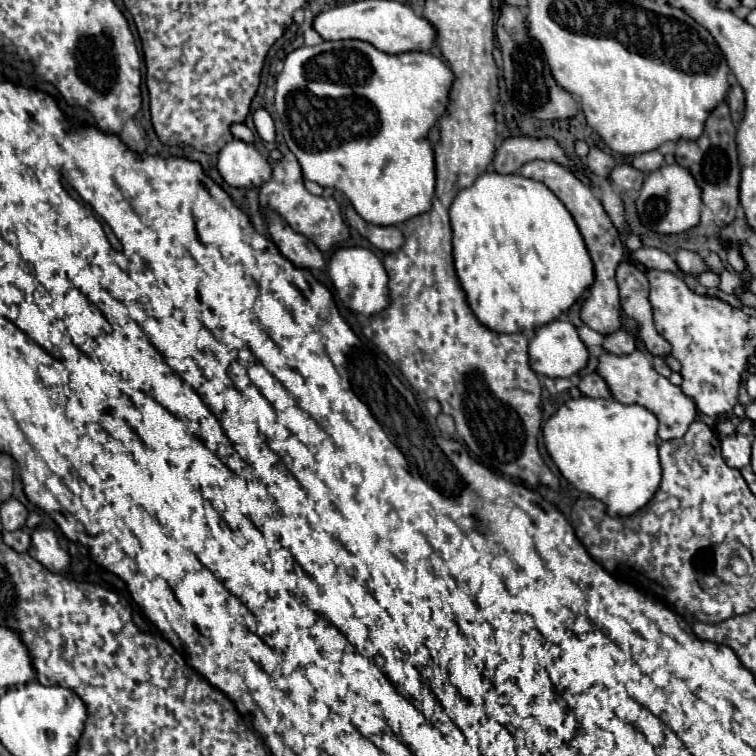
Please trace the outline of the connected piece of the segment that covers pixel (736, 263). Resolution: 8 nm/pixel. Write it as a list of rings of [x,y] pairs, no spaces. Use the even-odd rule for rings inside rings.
[[[732,244],[732,246],[728,248],[728,262],[730,262],[730,266],[732,266],[736,272],[742,272],[742,270],[744,270],[746,262],[744,262],[744,258],[742,258],[740,244]]]

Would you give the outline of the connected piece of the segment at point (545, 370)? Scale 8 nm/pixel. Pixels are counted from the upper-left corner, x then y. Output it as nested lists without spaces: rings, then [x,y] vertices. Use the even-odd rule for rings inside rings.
[[[554,320],[536,328],[536,334],[528,344],[528,356],[530,356],[530,368],[536,374],[550,378],[570,378],[572,374],[578,374],[586,366],[588,350],[578,338],[576,328],[568,320]]]

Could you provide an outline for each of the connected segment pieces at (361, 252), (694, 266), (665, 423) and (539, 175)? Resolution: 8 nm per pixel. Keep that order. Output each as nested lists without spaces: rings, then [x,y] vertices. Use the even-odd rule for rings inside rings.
[[[340,248],[340,250],[336,250],[328,262],[328,274],[334,282],[338,298],[350,312],[374,316],[390,306],[388,274],[372,250],[368,250],[368,248]]]
[[[678,250],[674,260],[676,260],[678,268],[684,274],[690,274],[690,276],[698,276],[698,274],[702,274],[706,270],[704,260],[696,252],[690,252],[690,250]]]
[[[634,350],[630,356],[614,356],[610,352],[600,354],[600,358],[598,358],[598,374],[606,380],[612,396],[618,402],[622,402],[622,404],[640,404],[640,406],[648,408],[650,412],[654,412],[654,416],[660,422],[658,436],[662,440],[682,438],[686,434],[688,426],[696,418],[694,402],[688,396],[684,396],[684,392],[678,386],[674,386],[668,378],[660,376],[652,368],[650,358],[640,350]]]
[[[532,160],[520,168],[520,174],[526,178],[544,182],[562,200],[562,204],[568,208],[568,212],[576,220],[578,230],[586,242],[586,248],[594,262],[594,282],[588,288],[588,298],[584,298],[584,302],[582,302],[582,310],[580,310],[582,322],[600,334],[610,334],[610,332],[618,330],[620,328],[620,300],[618,300],[618,284],[616,284],[614,274],[616,274],[618,264],[624,258],[624,244],[622,244],[620,234],[614,228],[612,220],[608,218],[602,202],[570,170],[566,170],[564,166],[560,166],[556,162]]]

